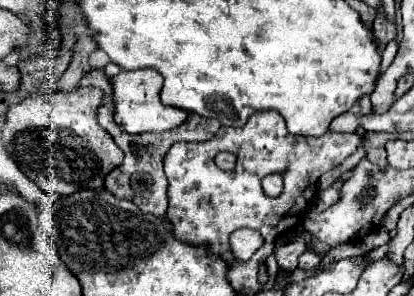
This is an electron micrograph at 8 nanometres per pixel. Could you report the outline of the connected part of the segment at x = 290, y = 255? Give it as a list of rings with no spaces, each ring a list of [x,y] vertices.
[[[296,238],[288,244],[282,244],[276,248],[274,256],[276,256],[276,262],[278,262],[278,268],[282,268],[282,272],[286,274],[292,274],[298,266],[298,256],[306,250],[306,244],[304,244],[304,238]]]

